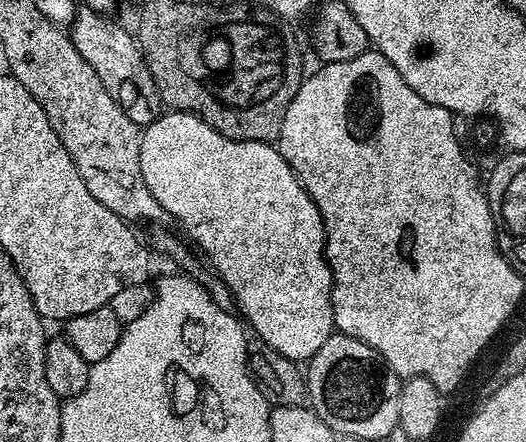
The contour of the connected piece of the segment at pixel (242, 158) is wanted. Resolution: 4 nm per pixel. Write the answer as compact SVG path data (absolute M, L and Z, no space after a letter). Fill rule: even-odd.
M169 111L158 114L142 130L139 165L151 197L197 242L196 250L202 251L208 266L233 294L236 310L251 331L253 326L254 336L288 359L312 359L323 341L335 334L333 274L325 259L325 226L315 201L311 201L276 146L228 139L191 113Z

